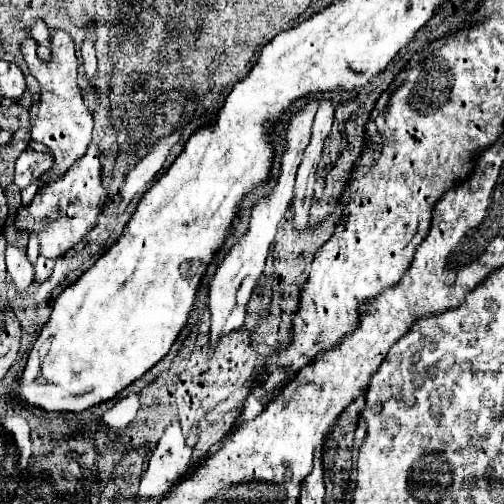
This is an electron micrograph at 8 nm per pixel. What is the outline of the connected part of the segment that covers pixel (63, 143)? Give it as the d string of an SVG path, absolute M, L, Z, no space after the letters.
M54 29L50 33L50 61L42 61L36 55L38 43L28 37L28 71L36 77L40 85L40 107L38 117L32 123L32 137L34 141L44 143L50 147L50 153L54 157L54 167L42 175L40 183L44 181L56 181L56 177L64 177L64 173L72 167L76 159L84 155L84 149L92 141L92 115L88 113L88 107L80 95L78 87L78 55L76 55L76 43L70 37L70 33L62 29Z

